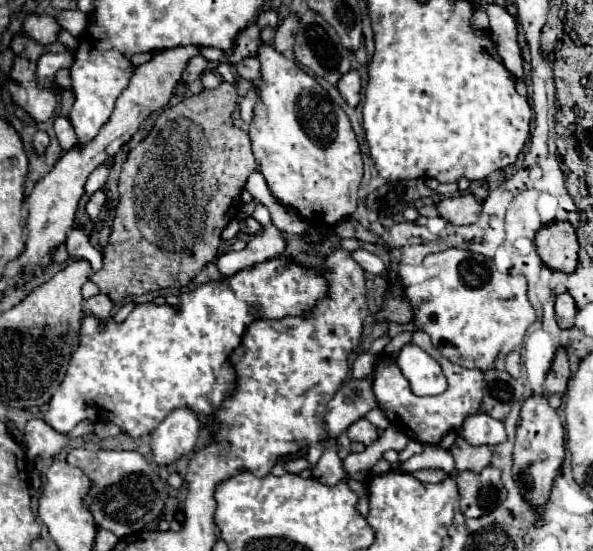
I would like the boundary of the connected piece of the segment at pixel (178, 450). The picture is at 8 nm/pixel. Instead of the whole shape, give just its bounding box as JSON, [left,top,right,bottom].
[150,409,200,467]

